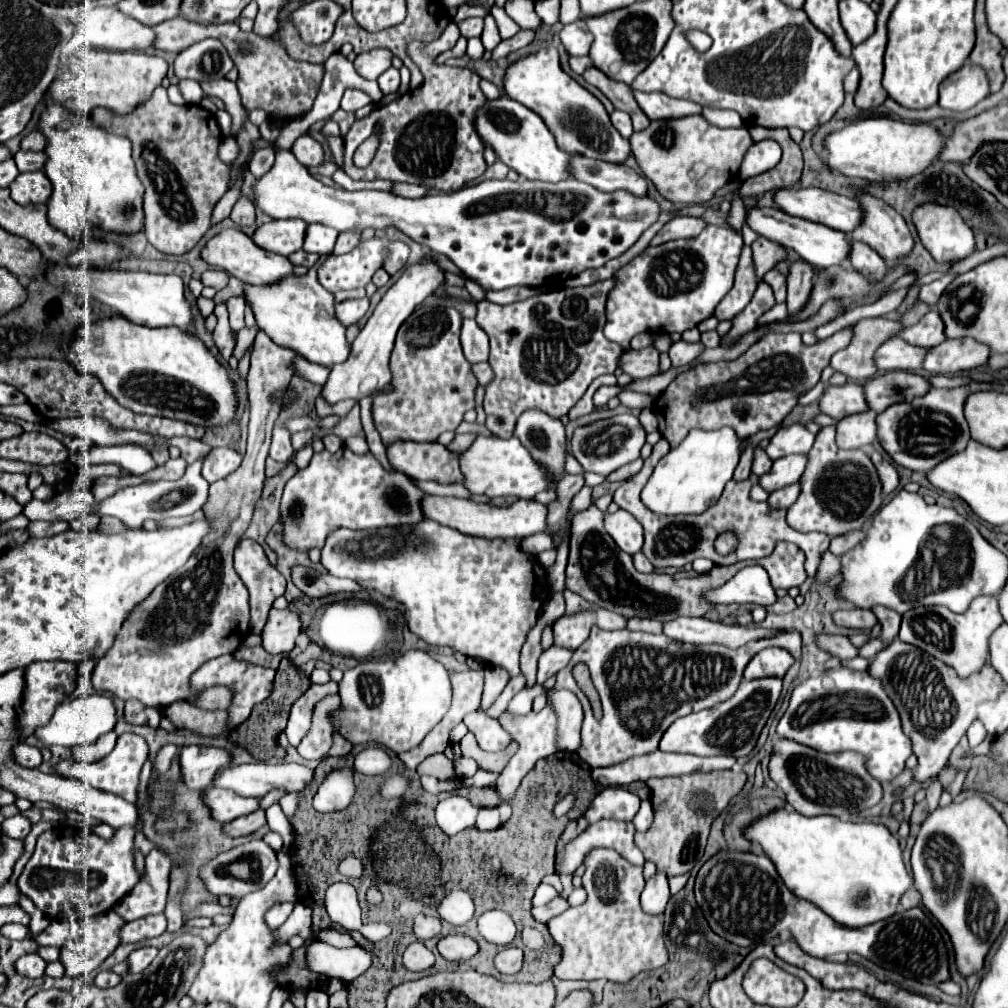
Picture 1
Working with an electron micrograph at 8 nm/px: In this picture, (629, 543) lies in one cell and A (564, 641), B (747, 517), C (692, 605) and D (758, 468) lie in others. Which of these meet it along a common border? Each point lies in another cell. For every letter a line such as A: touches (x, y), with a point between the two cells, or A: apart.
A: apart
B: touches (629, 512)
C: touches (613, 539)
D: apart

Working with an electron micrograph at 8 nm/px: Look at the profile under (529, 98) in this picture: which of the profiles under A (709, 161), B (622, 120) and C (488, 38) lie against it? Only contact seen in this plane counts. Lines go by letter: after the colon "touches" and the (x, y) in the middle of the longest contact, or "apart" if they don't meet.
A: touches (630, 146)
B: touches (615, 128)
C: apart

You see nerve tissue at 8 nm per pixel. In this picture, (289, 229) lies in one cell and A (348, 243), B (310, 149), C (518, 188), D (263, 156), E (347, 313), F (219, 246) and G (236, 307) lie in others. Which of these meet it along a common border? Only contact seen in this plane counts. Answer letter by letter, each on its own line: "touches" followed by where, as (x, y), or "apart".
A: apart
B: apart
C: touches (292, 217)
D: apart
E: apart
F: touches (266, 249)
G: apart

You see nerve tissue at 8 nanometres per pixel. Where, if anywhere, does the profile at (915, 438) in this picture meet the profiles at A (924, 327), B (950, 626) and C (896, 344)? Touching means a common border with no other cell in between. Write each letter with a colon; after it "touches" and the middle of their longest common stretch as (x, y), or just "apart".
A: apart
B: apart
C: apart

